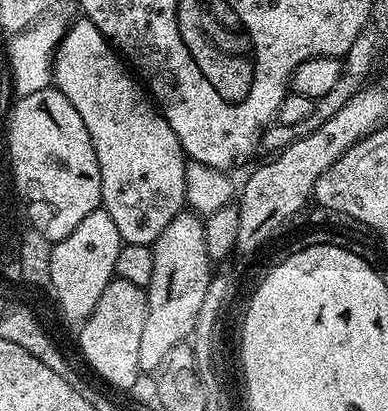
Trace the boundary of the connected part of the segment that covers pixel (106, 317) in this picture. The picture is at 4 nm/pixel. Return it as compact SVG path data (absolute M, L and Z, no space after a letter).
M115 277L106 292L98 296L94 312L79 327L81 356L102 381L120 390L130 389L142 377L138 348L142 341L142 327L146 324L147 307L148 292L145 287Z

